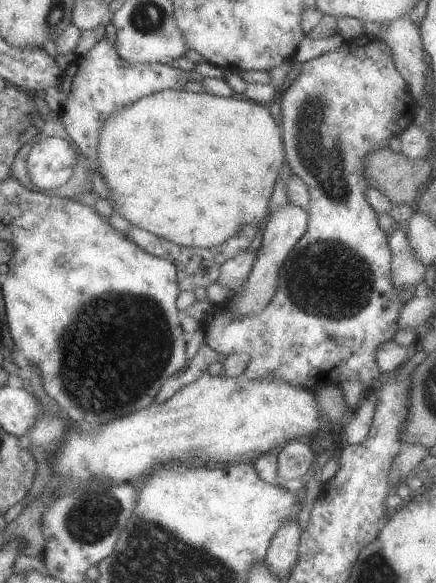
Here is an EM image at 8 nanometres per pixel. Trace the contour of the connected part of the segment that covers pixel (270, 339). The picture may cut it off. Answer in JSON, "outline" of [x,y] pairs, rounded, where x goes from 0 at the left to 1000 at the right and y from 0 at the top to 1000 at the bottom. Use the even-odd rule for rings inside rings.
{"outline":[[[828,60],[821,65],[787,70],[775,82],[695,106],[683,129],[670,137],[670,142],[635,156],[633,175],[642,184],[642,213],[638,216],[644,223],[649,268],[658,276],[665,295],[688,305],[706,326],[704,386],[697,401],[679,413],[674,425],[661,432],[656,446],[642,458],[638,480],[633,480],[633,504],[624,508],[615,525],[606,525],[601,535],[578,539],[578,542],[569,542],[569,539],[564,542],[532,542],[532,532],[528,528],[518,532],[516,521],[491,525],[461,551],[468,568],[466,588],[498,607],[507,605],[514,611],[541,605],[564,607],[569,621],[555,640],[569,652],[624,645],[624,648],[642,648],[642,652],[651,652],[651,655],[661,655],[670,662],[686,662],[718,671],[752,660],[780,660],[796,652],[821,652],[844,669],[876,648],[860,624],[862,600],[867,600],[872,590],[890,587],[908,571],[908,549],[913,549],[913,535],[917,535],[924,521],[913,518],[913,508],[904,501],[899,477],[894,477],[897,432],[890,429],[885,415],[890,400],[878,398],[867,389],[862,365],[842,346],[839,319],[844,319],[844,312],[830,302],[826,274],[830,274],[830,268],[839,268],[858,254],[885,254],[890,237],[904,237],[927,220],[945,214],[959,180],[936,154],[933,141],[908,123],[908,117],[899,110],[899,93],[890,89],[890,79],[876,69],[849,60]]]}

